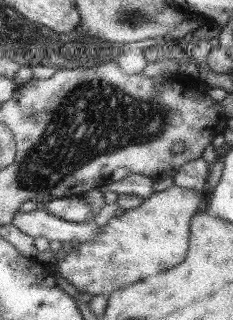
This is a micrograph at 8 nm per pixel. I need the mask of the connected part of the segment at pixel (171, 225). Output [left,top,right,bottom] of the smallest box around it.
[55,186,205,297]

